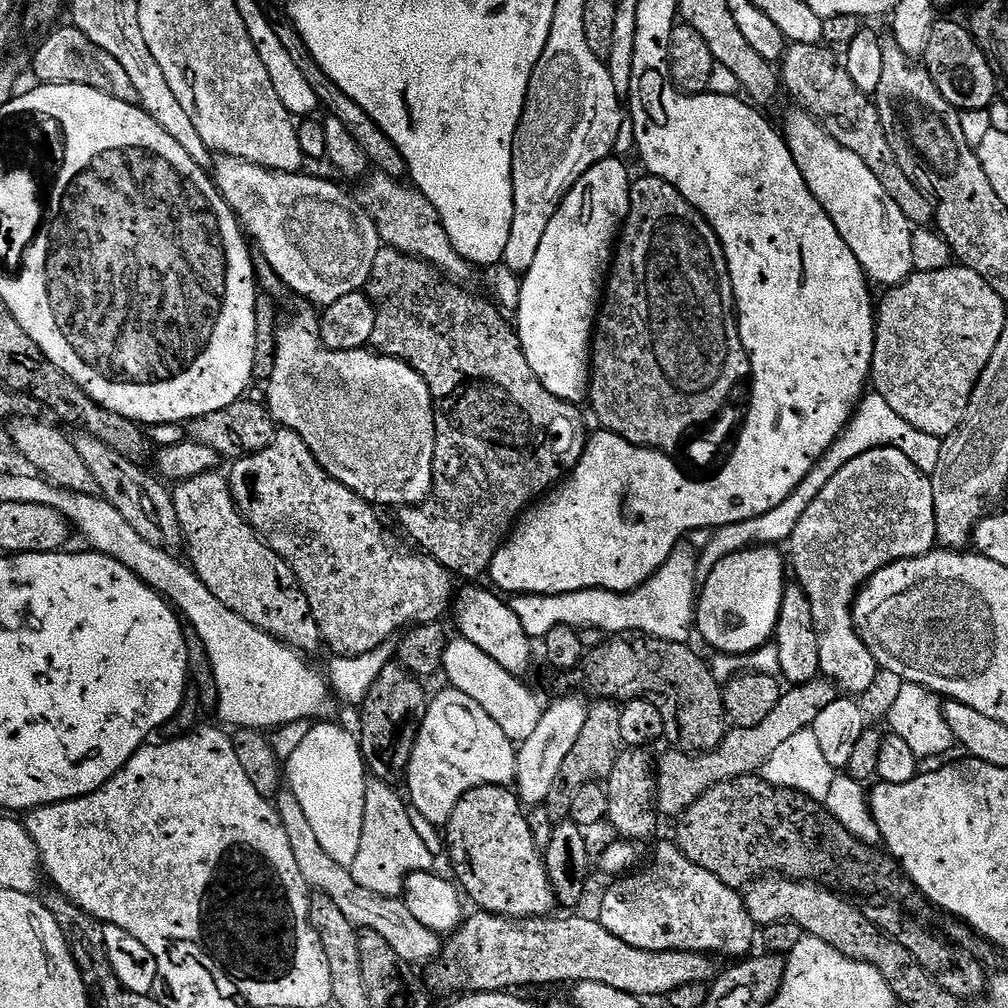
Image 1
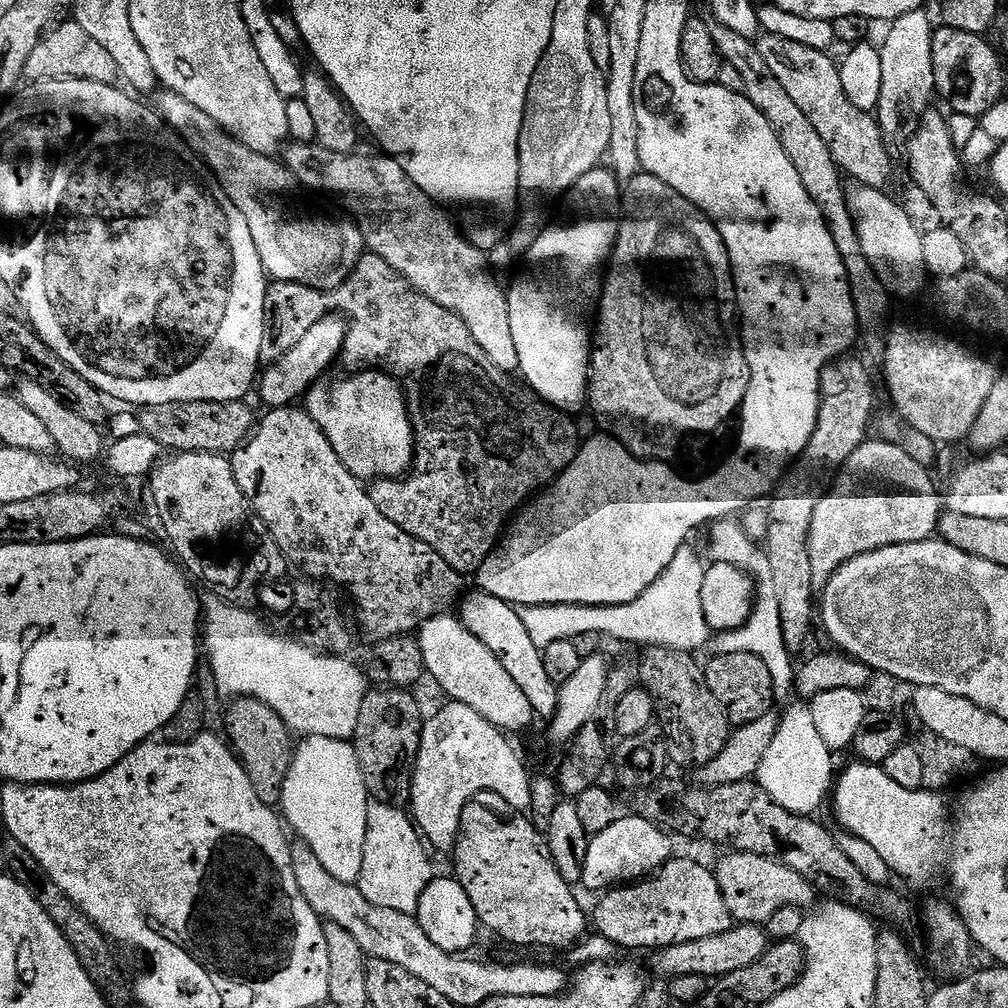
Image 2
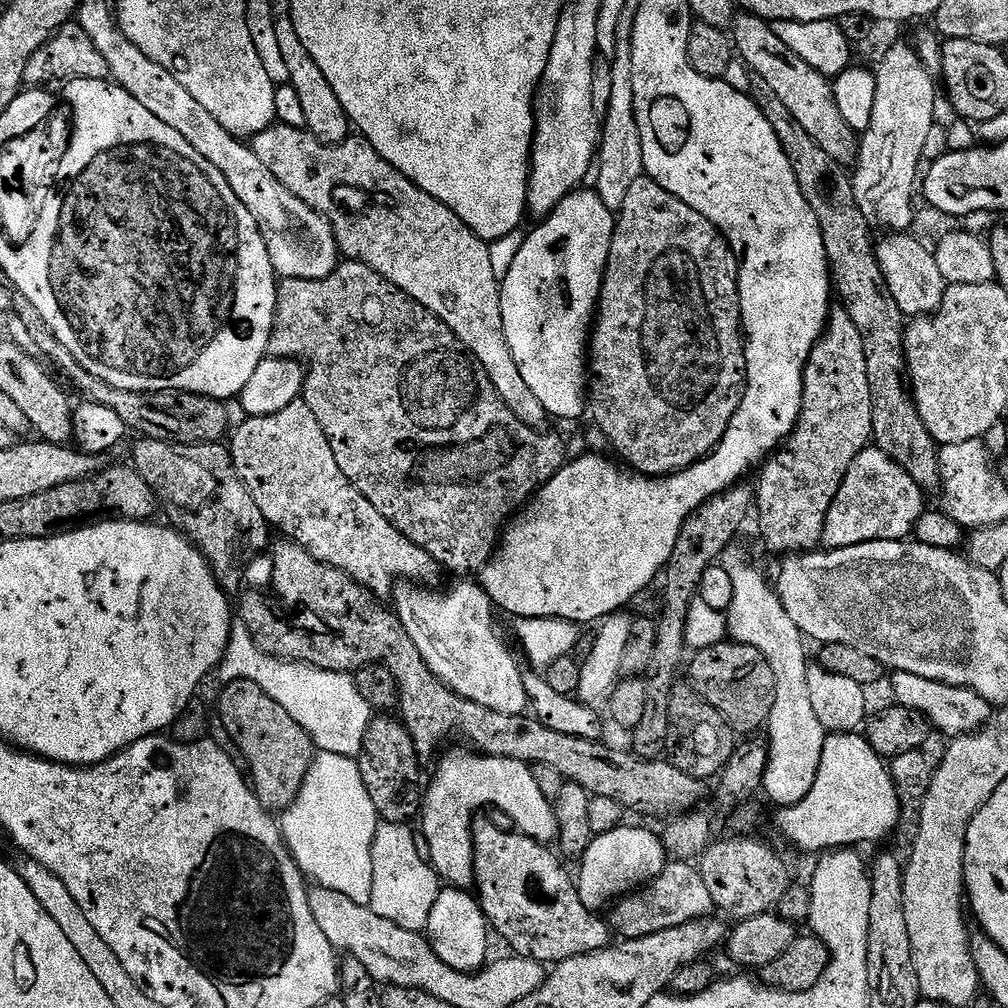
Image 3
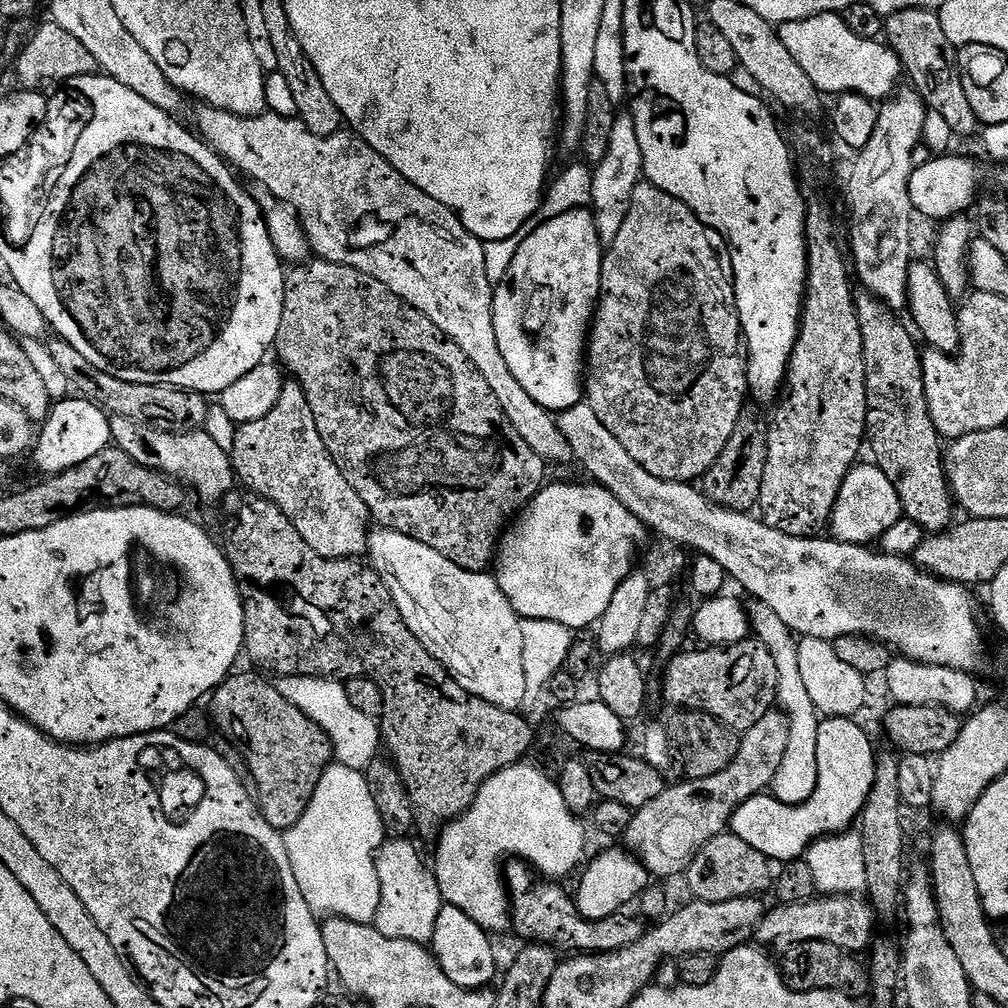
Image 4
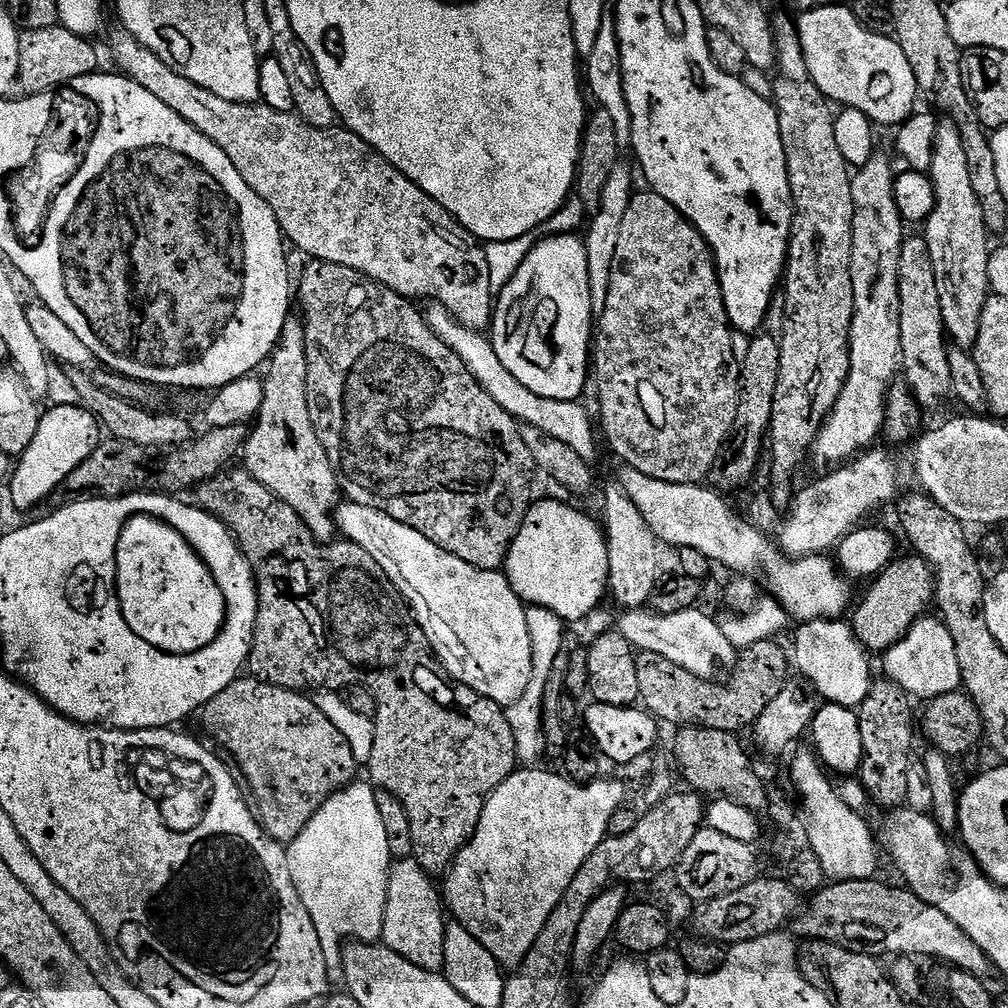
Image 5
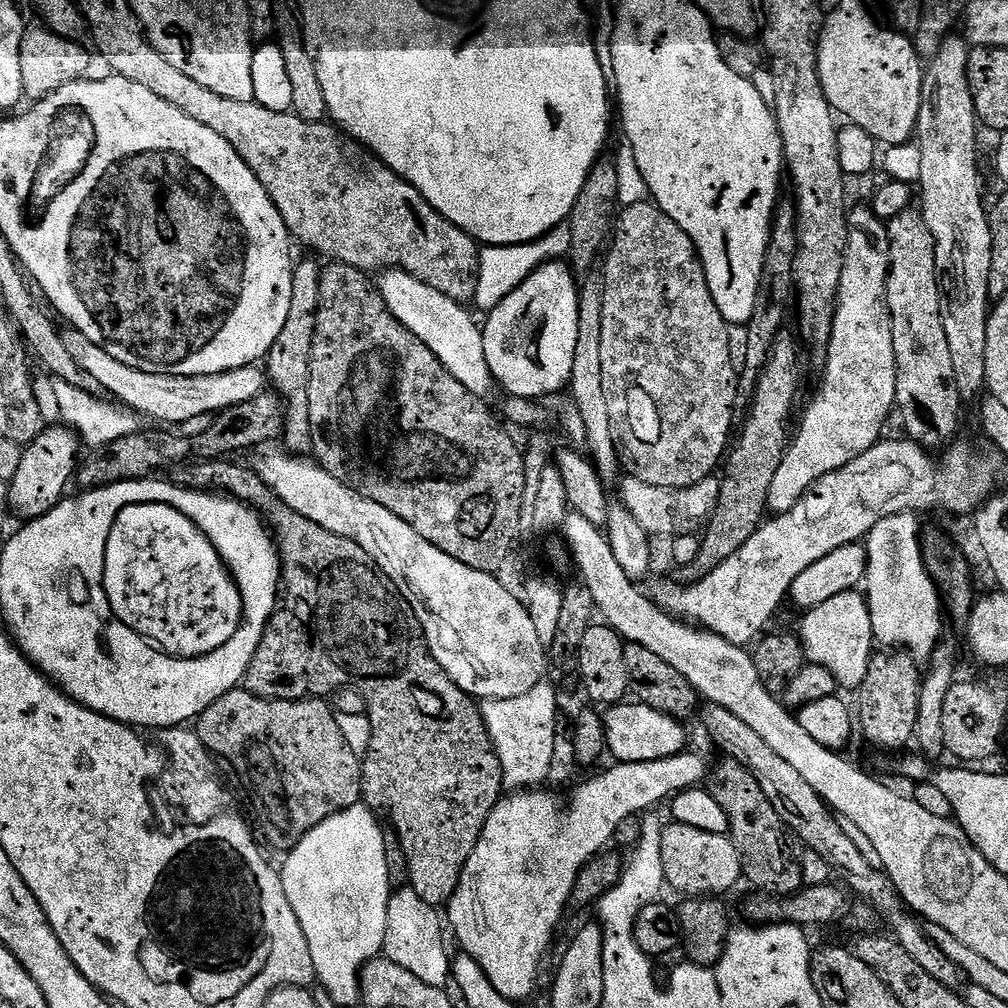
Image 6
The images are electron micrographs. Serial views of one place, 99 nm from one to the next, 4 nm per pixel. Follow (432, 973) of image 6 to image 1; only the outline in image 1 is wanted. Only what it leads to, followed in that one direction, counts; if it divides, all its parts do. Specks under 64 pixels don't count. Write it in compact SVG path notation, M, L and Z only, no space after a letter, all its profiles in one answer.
M373 779L366 790L366 806L362 818L362 842L358 845L358 854L354 858L350 871L354 882L358 882L358 886L363 886L365 890L374 890L374 894L400 898L403 897L404 884L408 881L408 875L411 872L433 871L434 854L430 850L426 850L426 842L422 842L422 838L418 834L416 820L405 797L401 793L400 797L394 788L391 783Z

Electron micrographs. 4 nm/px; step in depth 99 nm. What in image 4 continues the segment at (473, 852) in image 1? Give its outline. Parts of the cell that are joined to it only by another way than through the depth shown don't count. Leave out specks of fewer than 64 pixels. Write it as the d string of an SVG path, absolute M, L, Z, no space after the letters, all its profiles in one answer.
M519 858L505 863L502 871L510 897L510 920L514 925L514 932L516 928L524 942L546 944L560 950L576 948L572 950L580 954L599 954L634 946L634 942L638 942L645 934L645 921L639 915L627 916L629 913L624 910L599 922L584 920L569 889L567 892L556 885L559 883L541 878L531 864Z

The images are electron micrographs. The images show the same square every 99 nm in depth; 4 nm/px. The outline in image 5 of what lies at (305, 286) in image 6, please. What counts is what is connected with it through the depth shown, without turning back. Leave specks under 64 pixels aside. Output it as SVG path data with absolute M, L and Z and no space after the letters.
M289 315L282 326L280 343L272 351L267 368L268 373L262 376L262 406L242 449L243 467L251 476L258 478L266 490L293 508L316 540L331 541L338 532L334 509L341 503L342 493L334 466L330 466L328 452L322 442L318 442L314 422L310 422L304 322L299 315Z

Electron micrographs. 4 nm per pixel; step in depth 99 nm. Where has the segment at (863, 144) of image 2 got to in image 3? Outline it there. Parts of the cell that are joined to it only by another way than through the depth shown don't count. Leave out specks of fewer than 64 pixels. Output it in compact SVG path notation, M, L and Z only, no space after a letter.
M737 15L730 29L730 35L739 59L743 60L759 79L764 80L766 86L774 90L774 94L778 94L778 99L786 105L786 110L790 110L790 114L794 114L794 119L805 128L806 134L810 134L810 138L814 138L814 142L818 142L818 146L822 146L822 150L826 150L830 158L834 158L839 164L851 165L858 156L858 136L850 130L850 126L846 126L846 121L842 119L842 113L838 110L838 102L834 102L832 80L814 70L810 62L802 62L802 58L798 58L798 54L794 54L794 50L790 50L790 46L786 46L786 42L782 42L778 34L774 34L771 23L761 16Z

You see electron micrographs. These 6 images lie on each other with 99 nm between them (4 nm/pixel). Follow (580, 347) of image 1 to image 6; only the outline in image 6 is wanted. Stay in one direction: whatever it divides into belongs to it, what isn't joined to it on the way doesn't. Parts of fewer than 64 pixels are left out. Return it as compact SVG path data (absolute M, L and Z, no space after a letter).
M553 262L544 264L540 268L535 268L520 285L511 292L511 294L501 302L501 304L487 313L486 319L483 321L482 331L484 333L484 349L486 350L486 362L492 371L493 381L497 385L500 384L509 393L507 394L512 398L519 398L521 400L535 401L536 396L552 396L559 388L567 389L569 387L572 371L574 370L574 350L578 347L578 310L580 309L580 288L578 287L578 280L574 275L573 269L564 262Z

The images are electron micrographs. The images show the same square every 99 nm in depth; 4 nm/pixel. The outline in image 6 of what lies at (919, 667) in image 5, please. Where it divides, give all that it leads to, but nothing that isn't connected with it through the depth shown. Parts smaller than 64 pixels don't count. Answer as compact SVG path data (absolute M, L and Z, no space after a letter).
M911 512L894 514L890 518L882 518L869 530L866 537L868 550L868 565L862 585L863 595L868 601L872 635L877 645L885 644L888 650L903 650L916 662L924 662L931 657L940 636L940 612L942 616L942 597L940 589L928 573L924 564L922 547L922 524Z

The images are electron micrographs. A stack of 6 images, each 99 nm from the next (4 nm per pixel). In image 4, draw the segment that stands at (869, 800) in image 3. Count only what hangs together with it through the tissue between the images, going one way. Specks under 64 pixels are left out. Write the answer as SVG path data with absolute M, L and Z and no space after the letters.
M830 716L821 719L818 726L818 778L817 788L808 800L801 804L784 804L772 794L761 794L742 802L738 810L734 810L730 825L731 835L742 838L758 854L773 862L787 862L801 859L817 840L845 833L859 821L868 806L872 788L876 786L877 749L872 749L872 740L856 725L855 719L846 716Z

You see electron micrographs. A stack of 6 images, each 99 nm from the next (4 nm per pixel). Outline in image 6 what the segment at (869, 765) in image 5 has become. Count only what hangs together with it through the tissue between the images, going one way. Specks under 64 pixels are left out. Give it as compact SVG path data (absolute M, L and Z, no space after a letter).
M892 650L888 656L873 655L868 663L866 676L862 678L860 712L858 708L858 728L876 748L882 751L896 752L907 744L913 743L918 722L918 698L920 697L921 673L917 672L917 663L903 650Z

